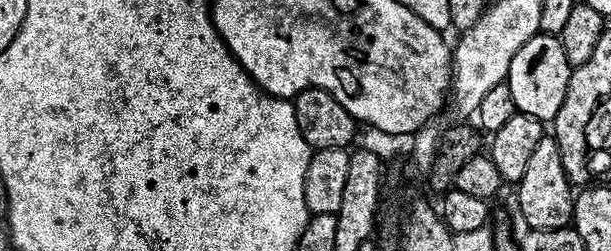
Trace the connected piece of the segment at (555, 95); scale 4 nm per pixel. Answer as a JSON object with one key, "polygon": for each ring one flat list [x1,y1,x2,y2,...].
{"polygon":[[540,31,528,39,528,43,524,43,524,47,512,55,510,70,504,82,512,91,518,112,527,113,543,123,553,122,560,111,560,103,564,103,571,68,564,55,562,42,555,34]]}

